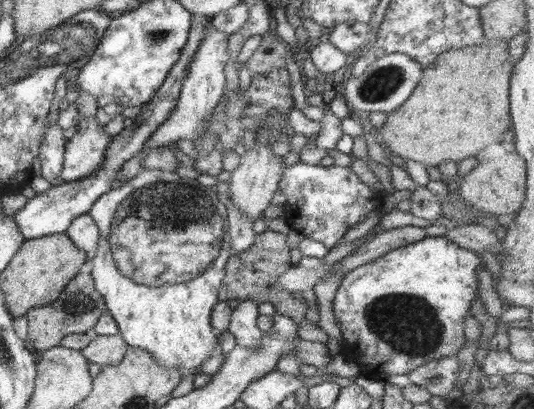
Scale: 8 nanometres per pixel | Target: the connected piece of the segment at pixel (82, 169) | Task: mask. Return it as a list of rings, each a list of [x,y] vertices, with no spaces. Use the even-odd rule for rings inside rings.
[[[96,115],[82,116],[73,131],[75,134],[65,146],[64,164],[59,178],[55,178],[55,186],[89,177],[101,169],[105,151],[115,137],[105,132],[105,124],[101,125]]]

